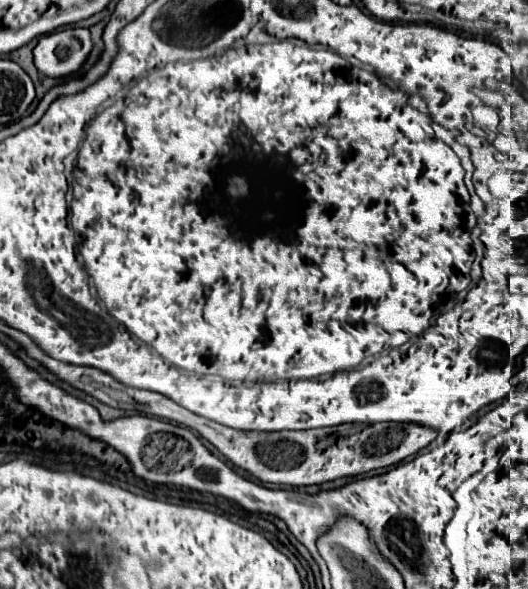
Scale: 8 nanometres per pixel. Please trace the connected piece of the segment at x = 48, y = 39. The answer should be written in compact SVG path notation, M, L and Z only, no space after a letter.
M65 29L39 39L33 49L35 67L39 73L61 79L77 73L93 51L91 33L87 29Z

